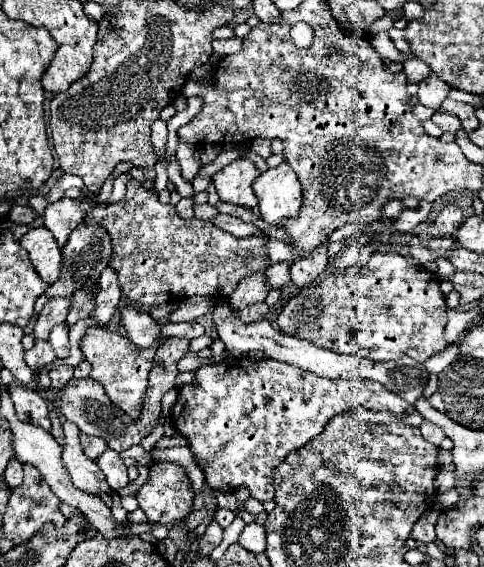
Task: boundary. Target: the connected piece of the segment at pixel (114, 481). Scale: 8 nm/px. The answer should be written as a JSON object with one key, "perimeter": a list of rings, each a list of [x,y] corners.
{"perimeter":[[[105,450],[103,456],[97,460],[99,468],[103,470],[105,478],[107,478],[107,484],[111,486],[111,490],[119,490],[123,486],[129,484],[129,478],[127,478],[127,466],[123,464],[121,456],[115,452],[115,450]]]}

